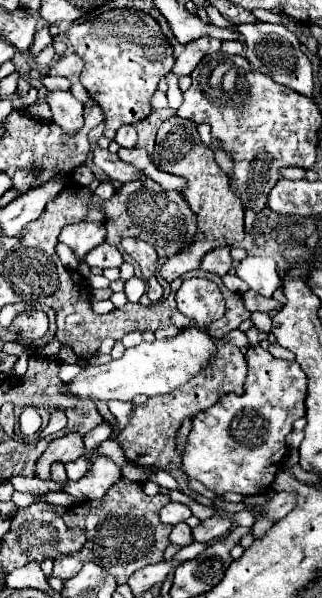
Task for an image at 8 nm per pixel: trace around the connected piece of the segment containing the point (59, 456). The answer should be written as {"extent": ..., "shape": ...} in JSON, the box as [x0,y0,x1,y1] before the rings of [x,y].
{"extent":[35,434,83,480],"shape":[[[67,434],[63,438],[57,438],[49,442],[49,448],[35,462],[35,476],[41,480],[49,480],[51,466],[55,462],[67,464],[71,460],[77,460],[81,454],[83,454],[83,436],[81,434]]]}

